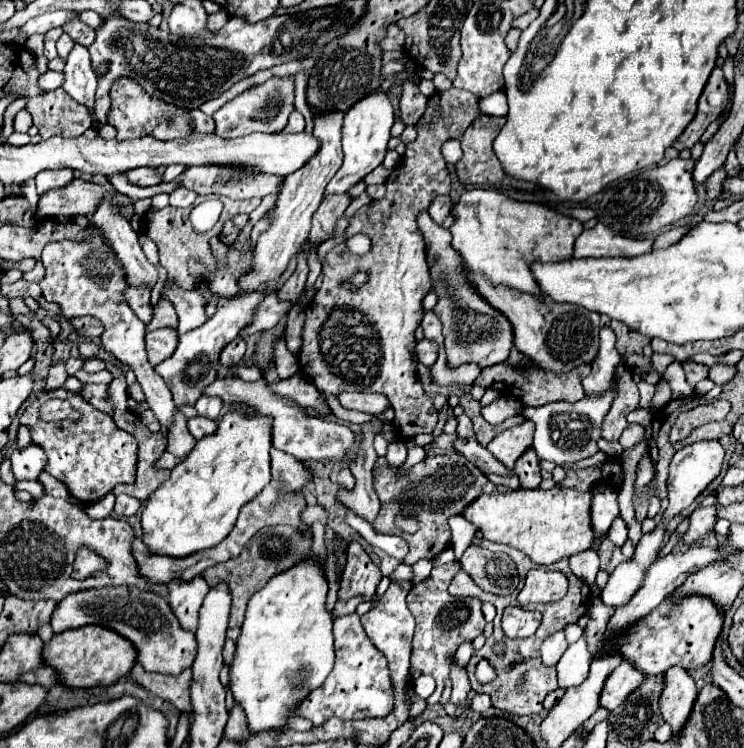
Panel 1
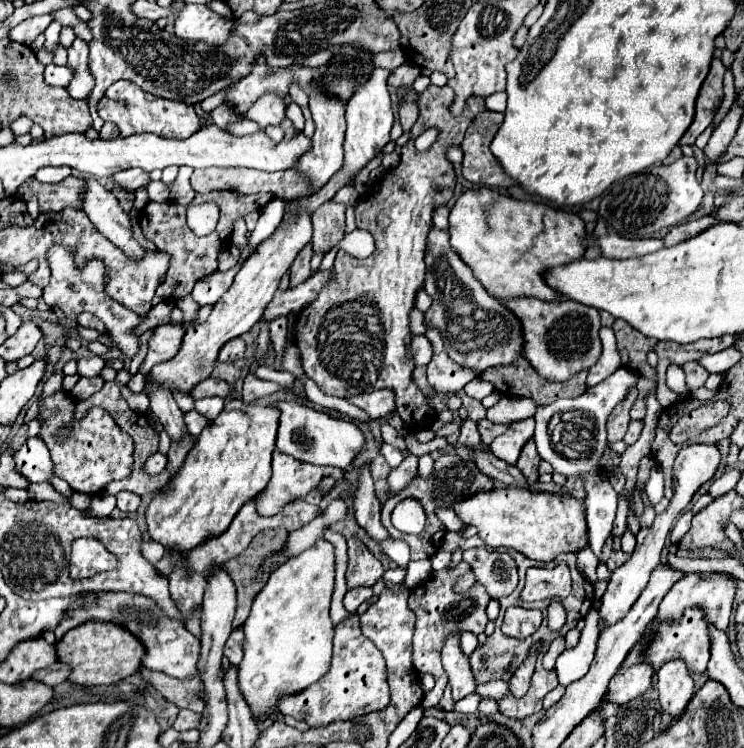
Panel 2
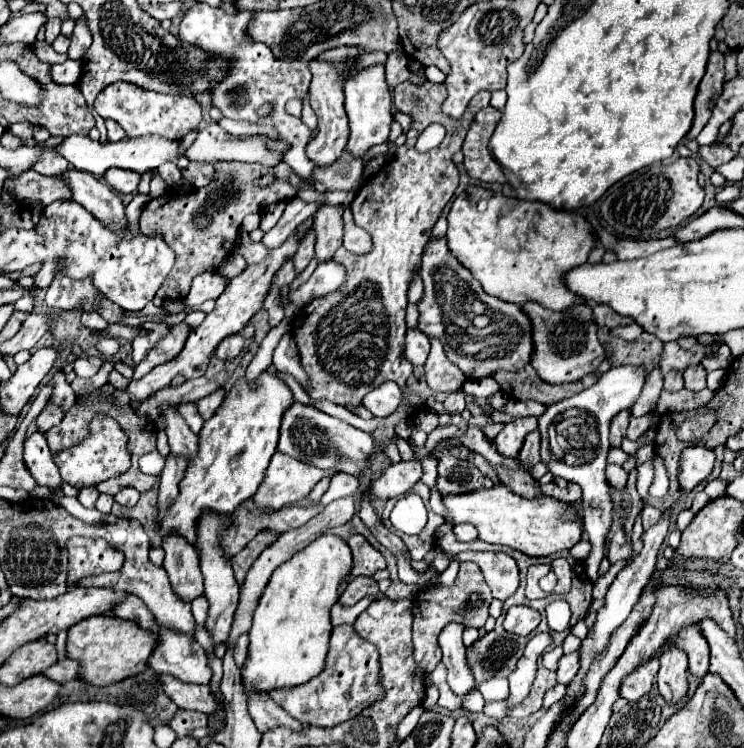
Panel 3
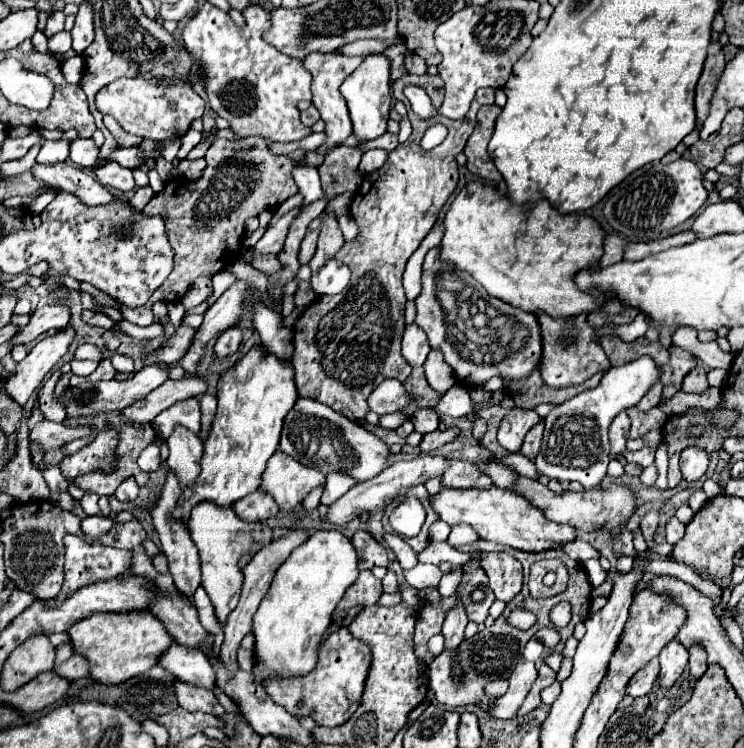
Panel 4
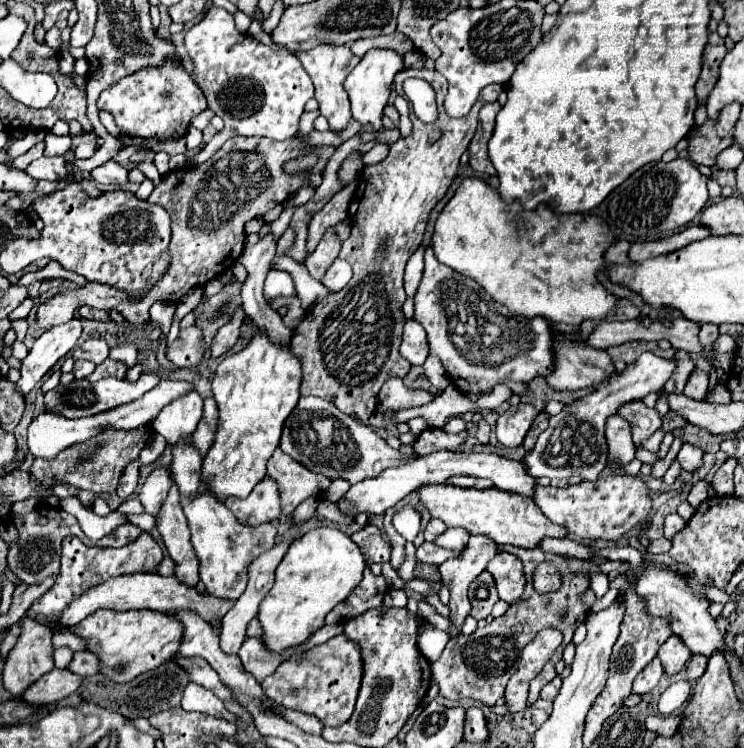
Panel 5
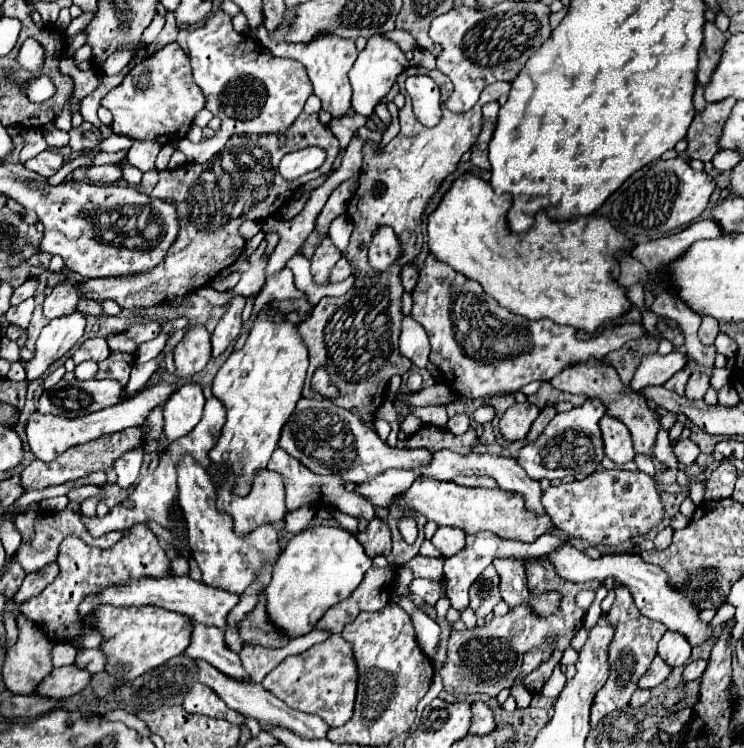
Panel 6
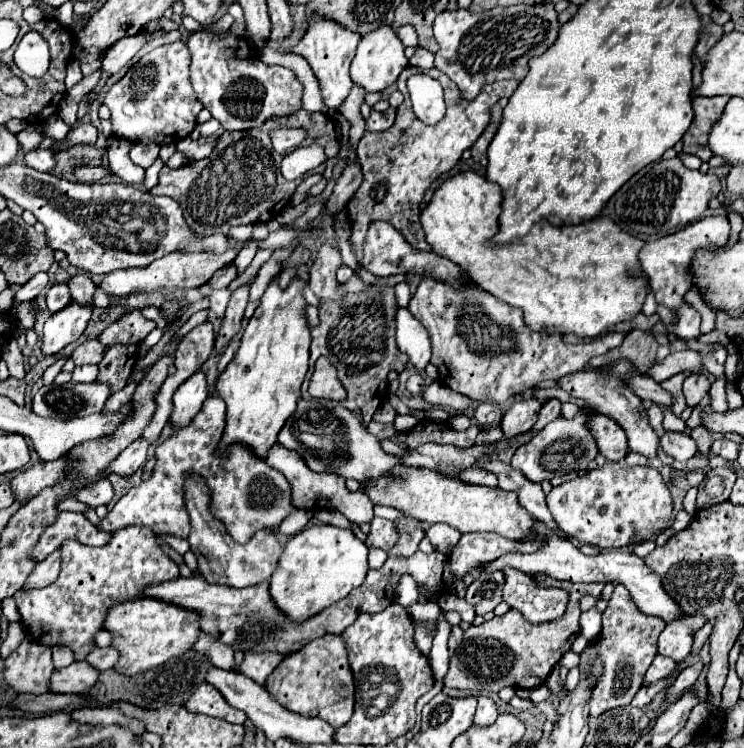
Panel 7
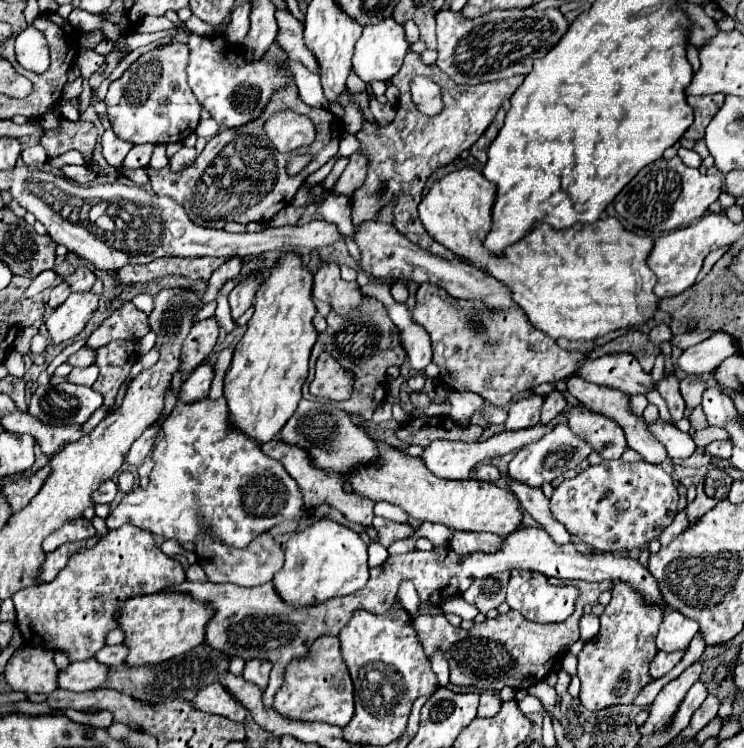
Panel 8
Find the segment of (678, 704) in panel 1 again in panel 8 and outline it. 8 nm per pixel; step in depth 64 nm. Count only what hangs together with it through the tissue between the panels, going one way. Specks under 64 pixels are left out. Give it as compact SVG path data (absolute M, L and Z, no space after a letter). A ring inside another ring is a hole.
M670 610L664 614L656 644L658 650L664 652L676 652L676 650L686 650L690 646L690 640L698 632L698 622L692 618L686 618L684 614Z

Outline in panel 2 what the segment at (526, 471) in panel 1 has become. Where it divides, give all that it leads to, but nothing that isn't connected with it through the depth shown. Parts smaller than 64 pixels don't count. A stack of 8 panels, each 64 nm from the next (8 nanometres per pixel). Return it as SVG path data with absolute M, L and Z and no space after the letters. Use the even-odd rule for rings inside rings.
M530 440L524 448L522 448L522 454L518 458L518 470L524 474L528 486L534 486L538 482L538 462L540 462L540 456L536 452L536 444L534 440Z

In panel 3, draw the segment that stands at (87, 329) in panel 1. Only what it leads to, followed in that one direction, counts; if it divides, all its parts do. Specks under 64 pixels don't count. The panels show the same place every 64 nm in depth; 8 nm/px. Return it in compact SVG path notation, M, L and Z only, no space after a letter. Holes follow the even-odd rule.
M82 314L82 324L90 330L106 330L108 322L98 314Z

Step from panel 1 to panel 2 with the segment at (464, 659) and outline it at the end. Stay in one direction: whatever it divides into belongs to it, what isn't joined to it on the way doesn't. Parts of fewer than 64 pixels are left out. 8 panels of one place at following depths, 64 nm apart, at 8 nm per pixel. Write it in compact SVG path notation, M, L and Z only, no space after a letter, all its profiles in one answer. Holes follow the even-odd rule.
M462 634L462 636L460 636L460 650L462 650L464 656L470 656L476 646L478 646L476 634Z

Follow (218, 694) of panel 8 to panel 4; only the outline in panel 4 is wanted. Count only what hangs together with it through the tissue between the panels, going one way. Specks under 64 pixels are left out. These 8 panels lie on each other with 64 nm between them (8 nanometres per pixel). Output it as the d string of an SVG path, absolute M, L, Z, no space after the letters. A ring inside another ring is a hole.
M174 682L174 694L176 694L178 706L182 706L184 710L190 710L190 712L200 710L200 712L214 714L214 716L224 714L224 708L220 706L220 702L216 700L212 690L190 686L190 684L184 684L184 682Z

